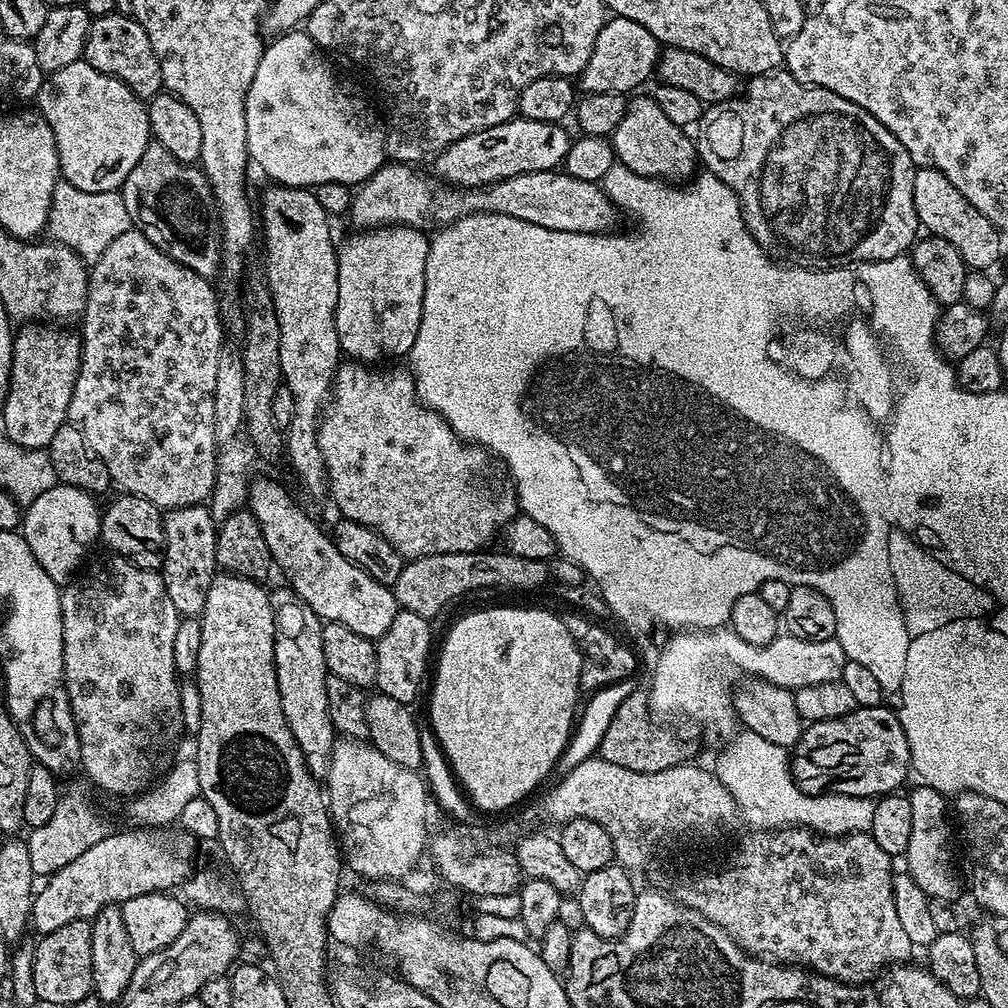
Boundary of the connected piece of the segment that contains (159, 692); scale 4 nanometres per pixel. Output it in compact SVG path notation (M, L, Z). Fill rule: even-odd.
M108 554L105 555L105 557L105 560L98 561L97 564L85 574L85 576L82 576L83 574L77 575L71 582L64 584L60 594L60 601L62 602L62 662L64 663L64 685L66 686L66 694L68 695L70 710L72 711L72 717L74 718L74 726L76 727L78 742L80 743L80 768L82 769L82 772L85 772L85 774L88 775L98 787L109 792L110 795L132 798L147 789L154 780L152 779L152 760L146 753L144 753L148 748L148 743L160 744L167 738L168 732L172 736L178 734L181 735L182 732L180 723L180 680L178 679L176 667L174 666L174 633L178 630L178 622L182 617L180 611L174 606L174 602L170 602L170 594L166 594L164 577L159 571L151 572L145 568L139 568L138 566L134 566L129 560L123 560L122 557L115 554Z

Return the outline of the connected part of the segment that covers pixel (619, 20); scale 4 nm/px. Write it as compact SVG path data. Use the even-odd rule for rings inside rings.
M613 15L598 34L592 60L579 74L579 91L631 93L636 90L631 88L653 79L656 66L660 63L661 51L660 41L654 38L654 34L650 34L650 30L646 30L646 26L638 26L638 22L625 16Z

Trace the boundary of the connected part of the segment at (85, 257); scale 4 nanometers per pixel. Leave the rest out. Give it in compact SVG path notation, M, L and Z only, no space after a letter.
M63 182L57 184L48 215L47 235L55 243L70 249L75 256L85 262L94 262L118 238L118 234L126 234L132 228L132 219L126 210L123 191L91 192L78 190L78 186L70 186Z

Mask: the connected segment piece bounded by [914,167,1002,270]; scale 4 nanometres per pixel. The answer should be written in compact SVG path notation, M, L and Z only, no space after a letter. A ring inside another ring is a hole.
M917 167L914 174L914 210L920 219L921 229L938 238L946 238L946 242L950 242L950 246L962 254L969 269L992 270L999 262L1000 229L994 227L986 214L974 210L974 206L962 198L958 186L954 186L954 182L950 182L950 178L936 168Z

